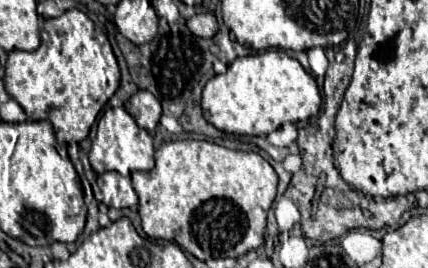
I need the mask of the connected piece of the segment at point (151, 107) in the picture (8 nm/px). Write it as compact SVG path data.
M139 90L137 94L131 96L125 108L141 128L145 128L149 134L155 132L155 126L159 124L161 118L161 104L151 92Z

